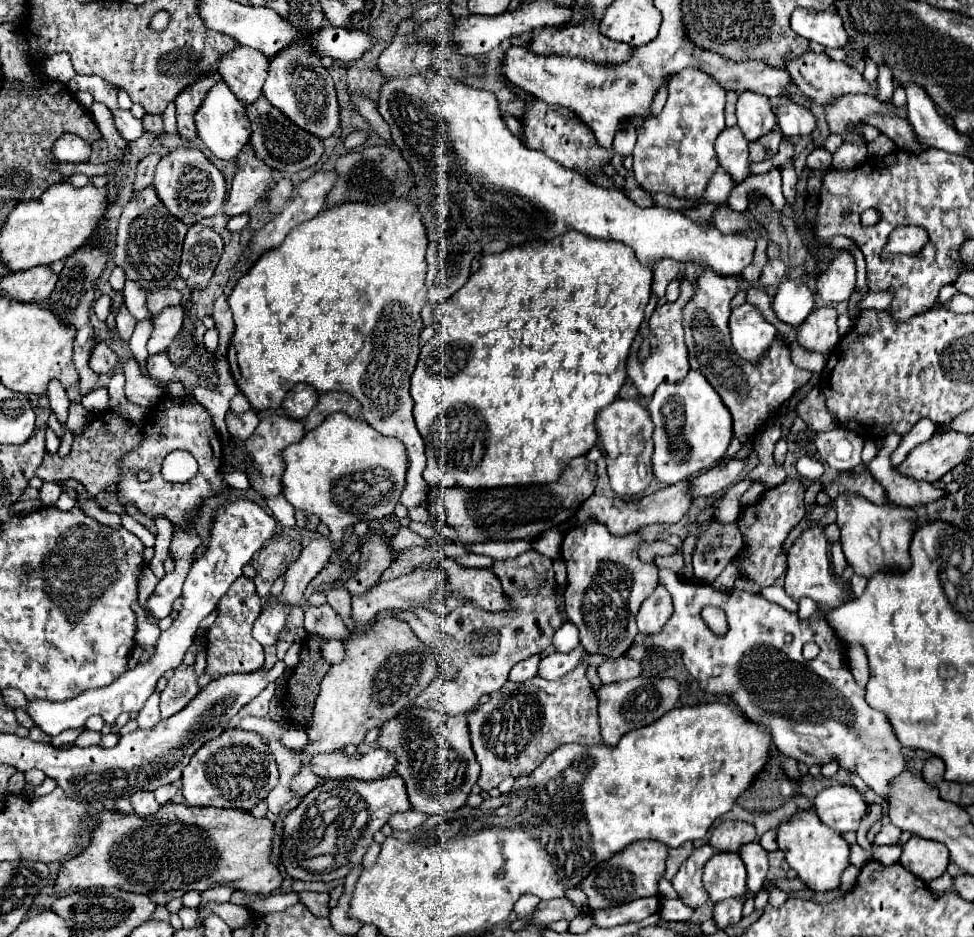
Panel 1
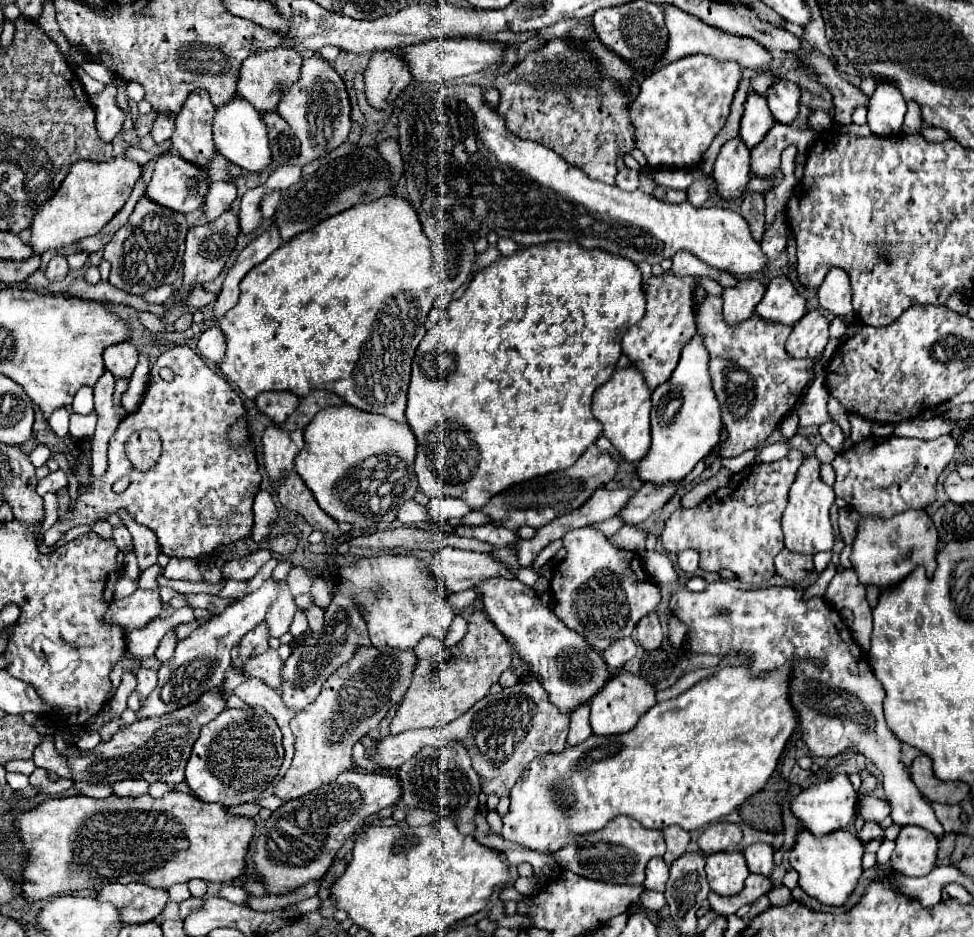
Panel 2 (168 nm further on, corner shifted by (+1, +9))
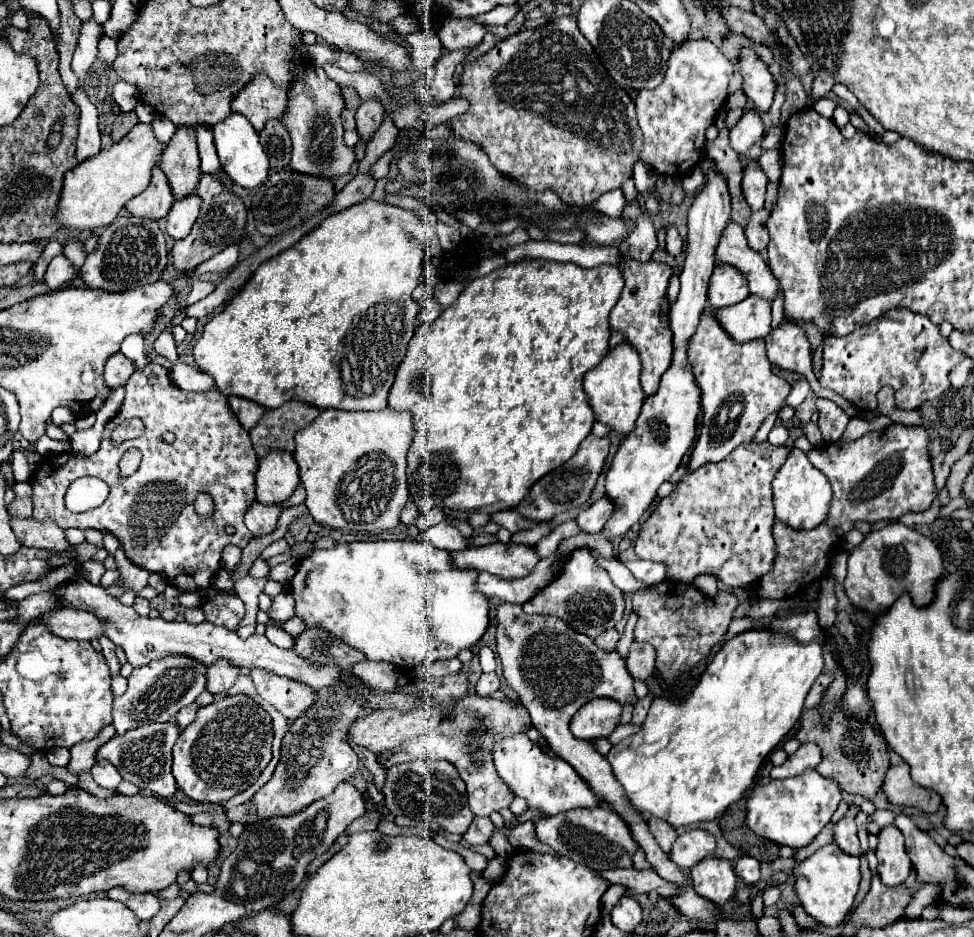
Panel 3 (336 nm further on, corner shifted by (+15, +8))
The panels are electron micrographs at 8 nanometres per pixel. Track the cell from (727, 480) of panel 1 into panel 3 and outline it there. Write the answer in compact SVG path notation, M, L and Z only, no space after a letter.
M604 496L598 502L594 502L590 508L586 508L584 512L580 512L578 518L576 518L576 522L578 522L578 526L584 532L590 532L590 534L600 532L604 528L604 524L610 520L614 508L616 508L614 500L608 498L608 496Z

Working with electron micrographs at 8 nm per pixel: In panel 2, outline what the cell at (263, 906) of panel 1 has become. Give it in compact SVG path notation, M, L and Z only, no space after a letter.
M224 885L219 891L219 896L232 901L232 903L242 903L246 905L246 897L248 893L242 889L242 887L230 887L230 885Z

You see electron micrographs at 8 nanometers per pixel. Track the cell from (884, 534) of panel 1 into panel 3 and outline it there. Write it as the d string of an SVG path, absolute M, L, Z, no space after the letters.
M890 522L882 530L870 532L862 544L850 550L844 590L852 606L878 616L904 592L908 592L918 606L926 606L934 598L934 582L942 576L942 572L942 556L930 538L904 526L902 522Z

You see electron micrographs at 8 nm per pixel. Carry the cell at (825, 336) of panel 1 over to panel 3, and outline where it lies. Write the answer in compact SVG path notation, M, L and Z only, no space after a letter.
M784 320L766 338L766 352L768 352L768 358L774 366L806 374L806 378L817 396L832 400L850 417L858 414L856 406L832 390L820 386L812 370L811 345L806 338L804 328L800 324L792 322L792 320Z

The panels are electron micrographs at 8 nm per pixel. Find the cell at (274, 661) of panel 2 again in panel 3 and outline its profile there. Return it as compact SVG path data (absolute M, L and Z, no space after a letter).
M254 668L248 674L258 690L258 696L268 700L278 712L296 720L312 702L314 690L306 684L296 684L296 680L288 680L286 676L276 676L274 672L262 672L262 668Z

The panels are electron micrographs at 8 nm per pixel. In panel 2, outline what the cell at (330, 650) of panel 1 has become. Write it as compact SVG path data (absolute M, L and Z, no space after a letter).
M310 607L306 609L306 619L310 625L310 631L322 631L322 623L324 623L324 611L320 607Z

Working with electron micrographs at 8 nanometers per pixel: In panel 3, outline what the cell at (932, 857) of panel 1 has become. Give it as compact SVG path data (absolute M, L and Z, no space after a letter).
M884 826L878 834L878 874L886 886L902 884L912 870L912 862L908 860L904 836L896 826Z

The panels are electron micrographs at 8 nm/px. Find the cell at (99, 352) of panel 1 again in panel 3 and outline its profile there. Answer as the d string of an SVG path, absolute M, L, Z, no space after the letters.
M116 352L104 364L104 382L108 384L108 388L124 386L132 376L132 372L134 372L134 362L128 360L122 352Z

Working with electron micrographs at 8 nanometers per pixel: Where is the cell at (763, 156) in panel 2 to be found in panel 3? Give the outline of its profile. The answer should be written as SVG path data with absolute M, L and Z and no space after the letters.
M756 158L746 160L744 172L742 172L742 194L752 210L760 210L764 206L764 194L766 194L768 176L760 168Z

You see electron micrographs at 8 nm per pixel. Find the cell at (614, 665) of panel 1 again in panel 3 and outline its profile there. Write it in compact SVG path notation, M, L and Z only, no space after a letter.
M608 630L608 632L604 632L602 636L598 636L594 642L596 642L596 646L600 648L600 650L606 650L606 652L612 652L612 650L616 650L616 642L620 640L620 634L616 632L616 630Z

